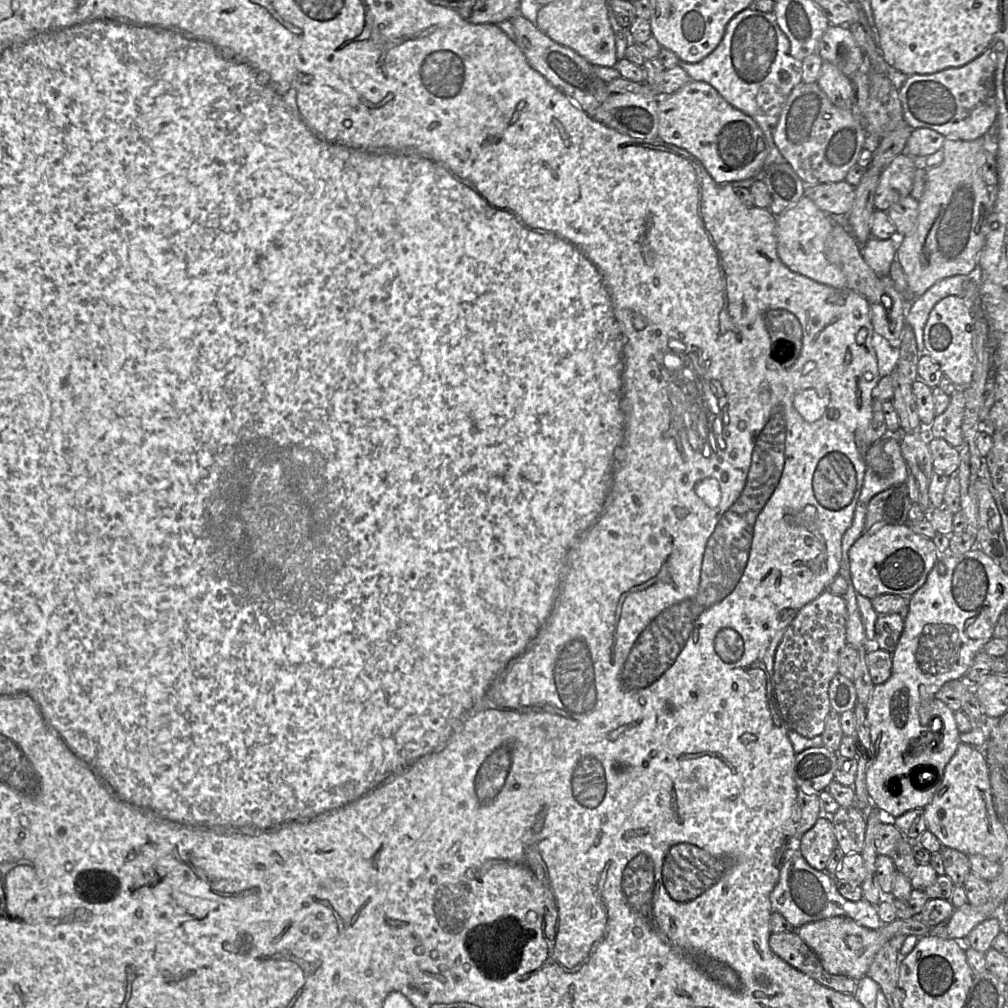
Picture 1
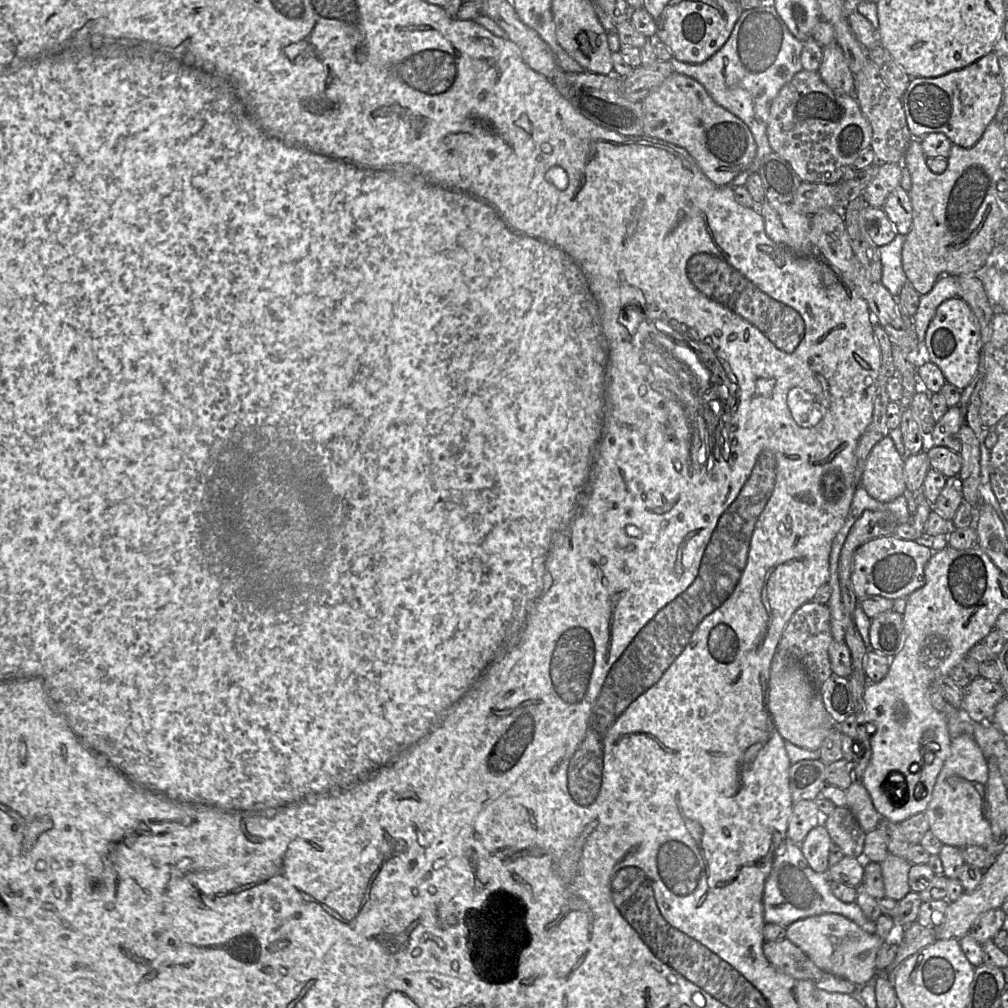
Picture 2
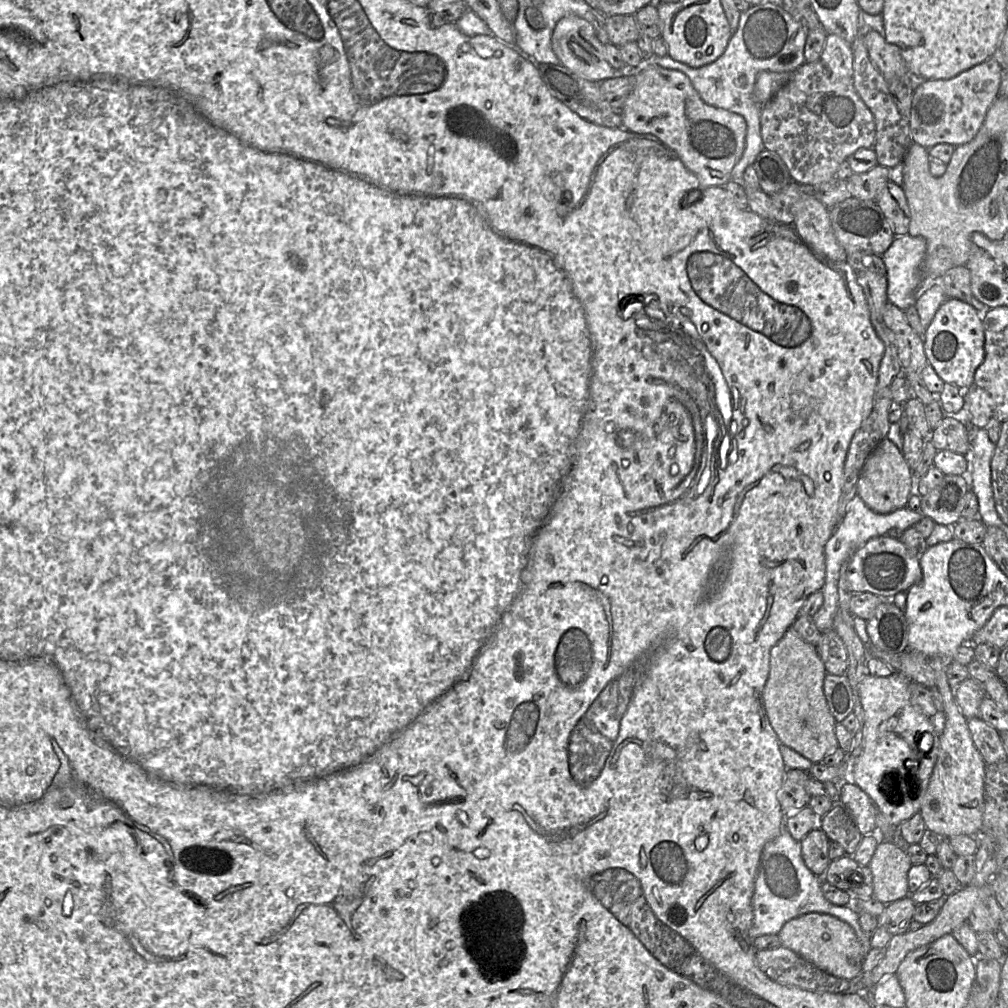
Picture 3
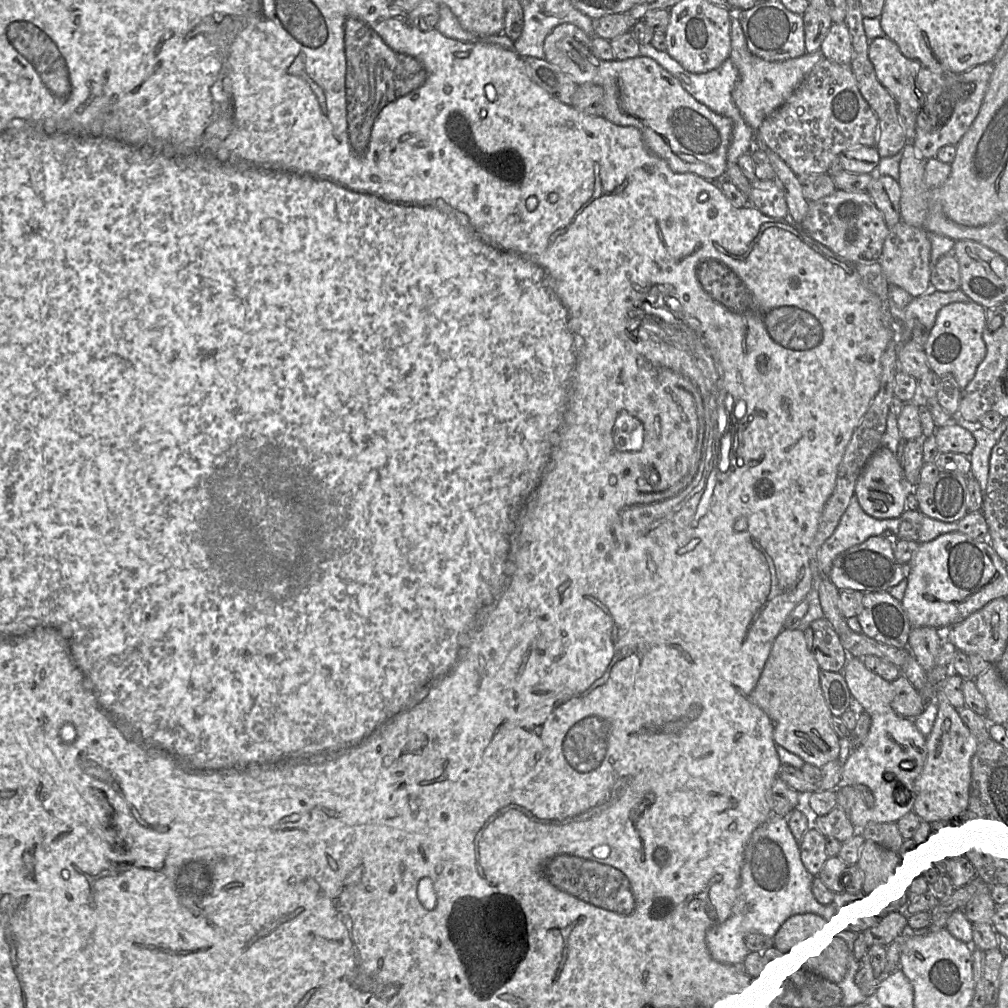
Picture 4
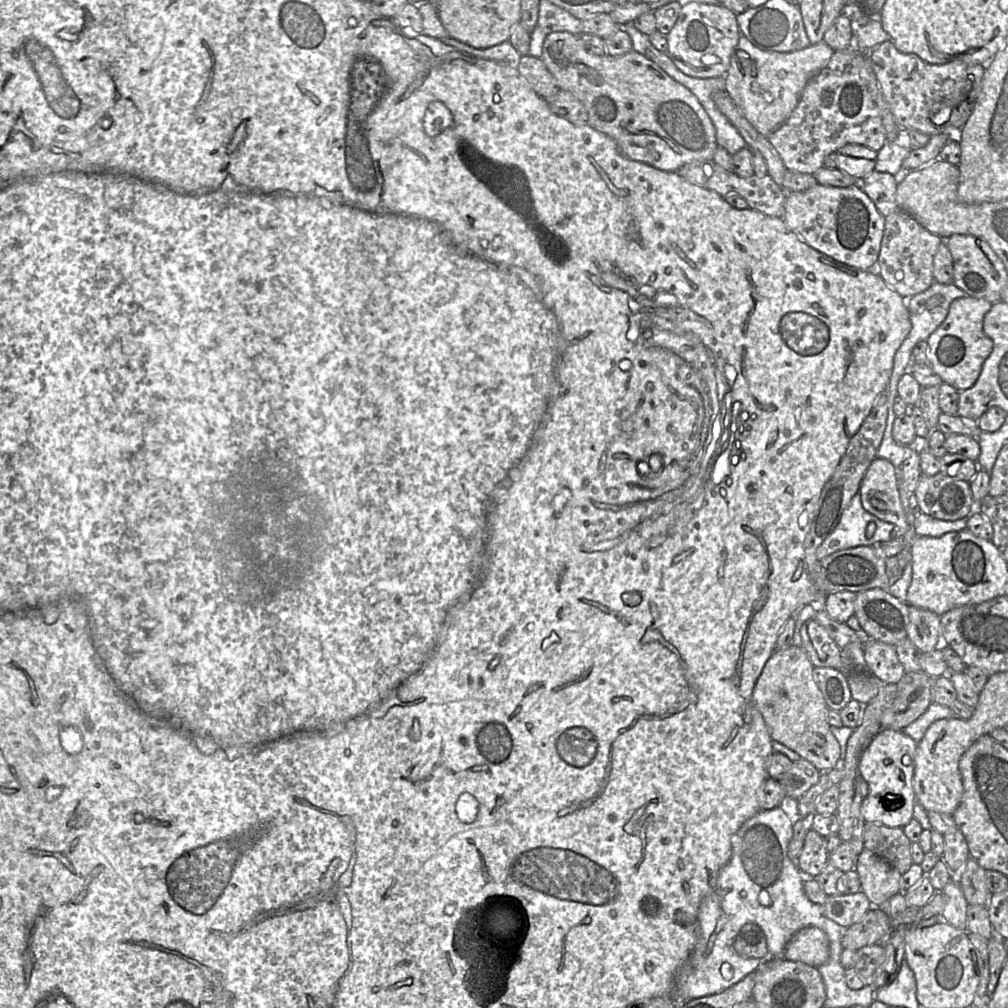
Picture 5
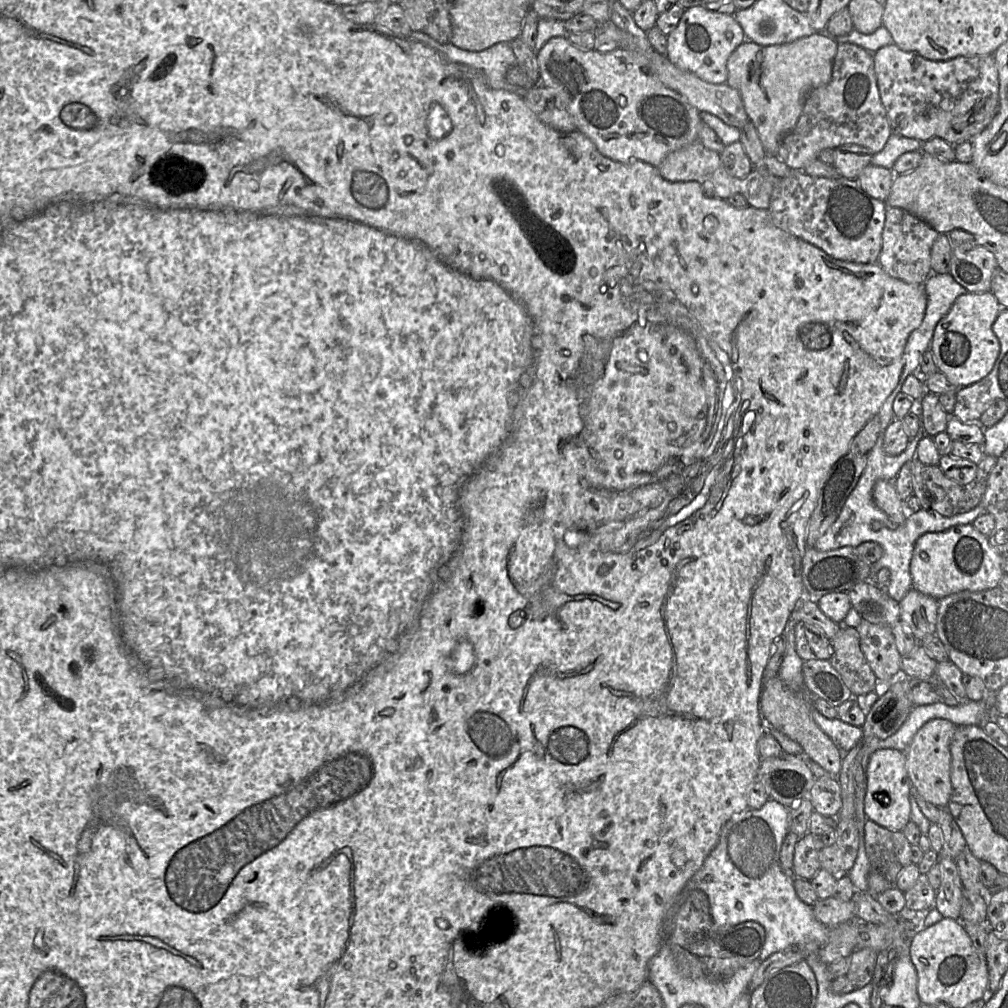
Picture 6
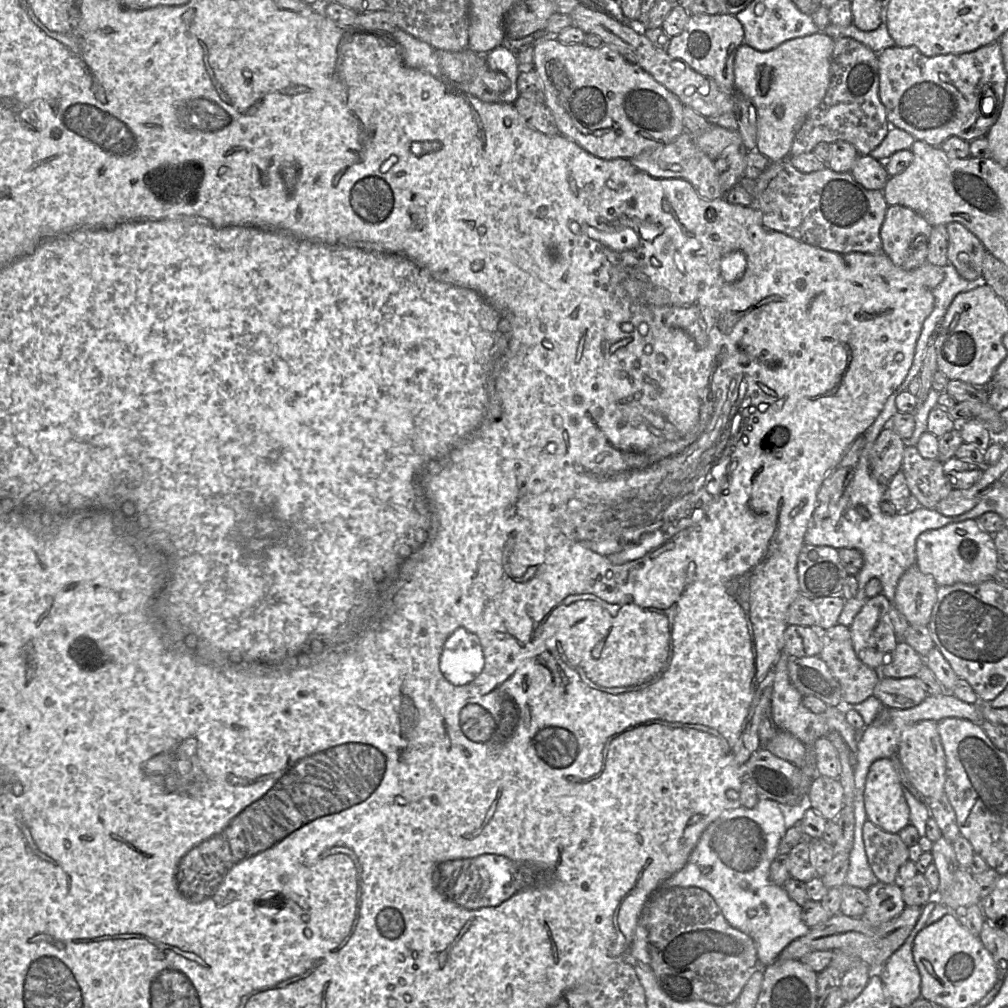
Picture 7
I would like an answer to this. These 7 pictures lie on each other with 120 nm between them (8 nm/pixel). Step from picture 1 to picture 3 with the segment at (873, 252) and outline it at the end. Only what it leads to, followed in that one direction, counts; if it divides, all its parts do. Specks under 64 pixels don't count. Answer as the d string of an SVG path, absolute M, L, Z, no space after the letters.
M908 234L896 236L881 255L887 271L888 302L902 311L916 305L917 288L922 282L921 264L926 242L922 237Z

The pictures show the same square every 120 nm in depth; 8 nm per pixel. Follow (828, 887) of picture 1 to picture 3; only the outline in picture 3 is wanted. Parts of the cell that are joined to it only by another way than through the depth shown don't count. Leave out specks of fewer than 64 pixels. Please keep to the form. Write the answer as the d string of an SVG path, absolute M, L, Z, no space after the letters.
M786 828L774 839L767 842L762 850L754 881L752 898L753 923L749 936L754 940L766 934L779 935L783 925L801 915L817 912L835 916L847 922L855 931L865 956L871 948L870 936L859 923L859 913L852 905L838 906L829 902L821 889L822 879L814 875L805 865L801 854L801 844Z

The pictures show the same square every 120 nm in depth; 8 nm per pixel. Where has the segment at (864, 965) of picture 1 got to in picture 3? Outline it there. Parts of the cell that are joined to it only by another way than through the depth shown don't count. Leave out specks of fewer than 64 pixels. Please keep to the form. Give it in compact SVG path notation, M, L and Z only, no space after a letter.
M817 912L801 915L787 921L778 936L782 946L828 974L852 980L862 973L864 949L854 929L835 916Z

